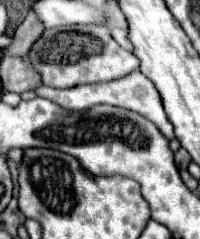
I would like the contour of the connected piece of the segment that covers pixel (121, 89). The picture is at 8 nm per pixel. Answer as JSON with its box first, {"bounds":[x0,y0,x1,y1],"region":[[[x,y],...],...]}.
{"bounds":[37,70,175,140],"region":[[[139,70],[131,72],[125,78],[119,78],[119,80],[113,80],[113,82],[105,82],[105,84],[85,84],[85,86],[75,86],[75,88],[67,88],[67,90],[57,90],[57,88],[51,88],[51,86],[39,86],[37,94],[41,98],[47,98],[47,100],[55,102],[55,104],[61,104],[61,108],[67,110],[67,112],[83,112],[83,110],[87,110],[91,106],[97,106],[97,104],[111,104],[111,106],[117,106],[117,108],[133,110],[133,112],[139,112],[141,116],[145,116],[147,120],[151,120],[159,128],[159,132],[163,132],[163,136],[167,140],[175,138],[173,136],[173,126],[165,116],[159,92],[147,80],[147,76],[143,76]]]}

